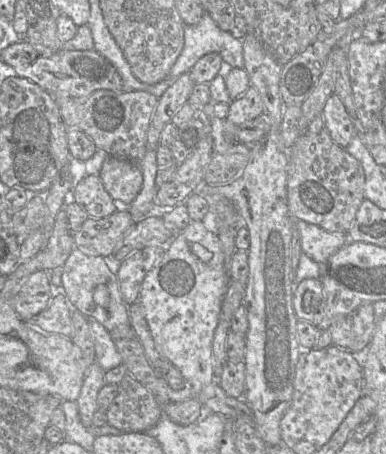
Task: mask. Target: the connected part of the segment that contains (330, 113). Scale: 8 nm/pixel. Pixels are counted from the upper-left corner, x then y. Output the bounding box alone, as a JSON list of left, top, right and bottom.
[322,93,356,149]

